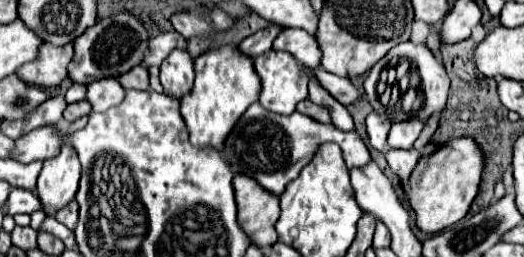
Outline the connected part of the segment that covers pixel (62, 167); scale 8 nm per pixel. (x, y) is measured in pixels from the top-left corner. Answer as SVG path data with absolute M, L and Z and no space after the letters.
M63 145L61 153L43 161L43 169L37 179L35 193L43 205L43 211L53 217L75 199L81 177L81 165L75 149Z

